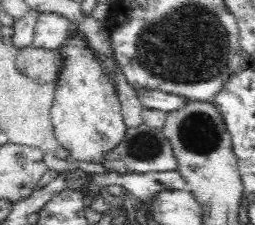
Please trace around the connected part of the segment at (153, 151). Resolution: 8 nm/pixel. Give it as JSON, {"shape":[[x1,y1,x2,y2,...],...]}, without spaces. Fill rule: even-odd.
{"shape":[[144,123,137,127,128,128,122,143,106,154,108,168,117,161,118,173,151,173,177,171,177,159,170,140,164,135,163,128,152,128]]}

